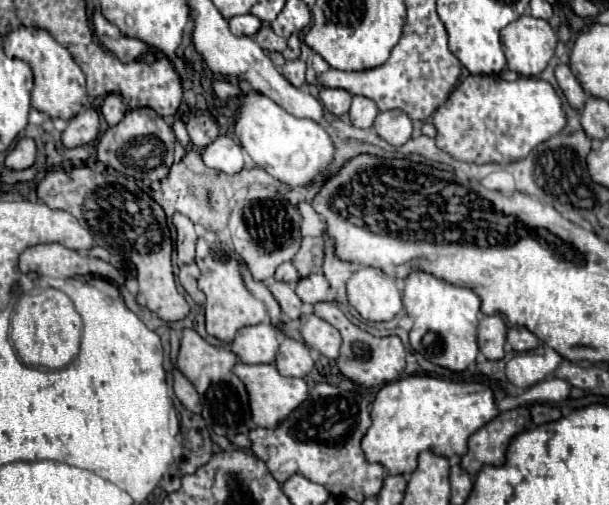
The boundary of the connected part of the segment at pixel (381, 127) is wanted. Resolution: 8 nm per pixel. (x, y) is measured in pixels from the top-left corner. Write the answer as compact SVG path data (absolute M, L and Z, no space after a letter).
M382 111L374 121L376 133L390 145L404 145L412 137L412 121L404 111Z

